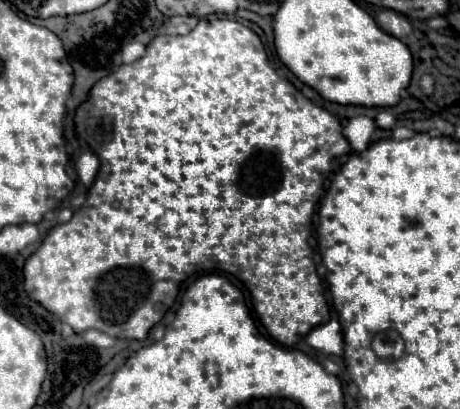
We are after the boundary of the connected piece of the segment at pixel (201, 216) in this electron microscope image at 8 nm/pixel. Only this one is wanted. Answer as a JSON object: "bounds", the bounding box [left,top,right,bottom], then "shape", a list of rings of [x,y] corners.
{"bounds":[23,19,351,345],"shape":[[[201,19],[197,27],[189,35],[159,35],[155,37],[147,53],[135,63],[121,65],[109,77],[97,81],[91,89],[89,101],[77,113],[77,135],[85,137],[89,145],[95,149],[99,161],[103,163],[95,183],[89,189],[89,197],[85,205],[73,215],[73,219],[65,225],[53,227],[43,239],[41,247],[27,259],[23,275],[25,275],[25,291],[35,301],[39,301],[47,311],[55,313],[61,321],[67,321],[75,333],[83,333],[87,329],[99,329],[111,337],[139,339],[145,341],[149,329],[161,321],[165,311],[175,303],[179,289],[185,279],[199,271],[221,271],[237,277],[251,291],[253,307],[269,331],[273,339],[281,345],[299,343],[309,329],[331,319],[327,299],[323,295],[321,279],[315,269],[313,249],[309,245],[311,237],[311,219],[317,205],[317,199],[323,189],[323,181],[329,177],[333,169],[339,167],[341,153],[351,153],[351,145],[343,135],[343,127],[337,117],[333,117],[323,107],[311,103],[305,95],[301,95],[289,81],[281,79],[275,69],[269,65],[261,39],[255,31],[231,19]]]}

